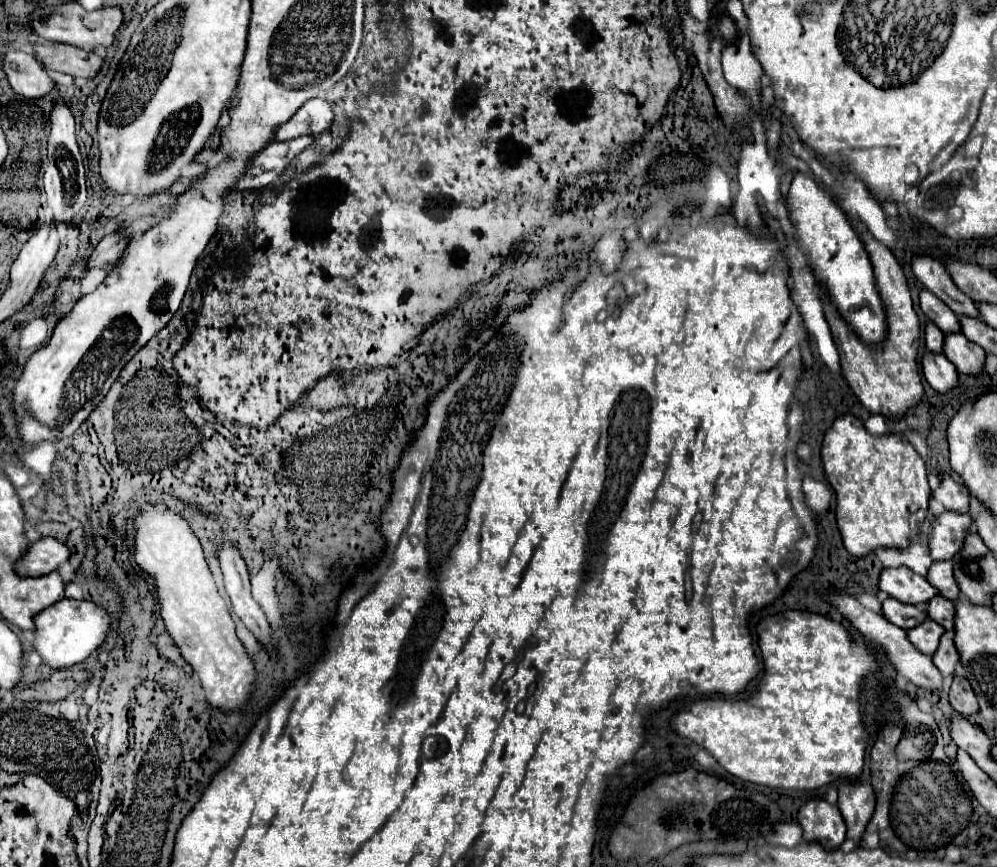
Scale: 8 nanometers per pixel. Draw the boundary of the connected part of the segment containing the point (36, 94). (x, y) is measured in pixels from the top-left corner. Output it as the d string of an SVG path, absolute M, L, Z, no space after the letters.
M9 51L3 61L3 69L7 73L13 91L27 99L41 99L55 85L45 67L35 59L33 53Z

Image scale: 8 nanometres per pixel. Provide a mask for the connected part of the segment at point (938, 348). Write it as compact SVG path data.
M927 323L927 327L925 327L925 345L931 353L943 353L943 339L945 339L943 331L937 325Z

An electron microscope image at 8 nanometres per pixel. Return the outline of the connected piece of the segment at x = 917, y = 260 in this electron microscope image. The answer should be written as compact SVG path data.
M913 257L913 273L923 283L925 289L929 289L933 295L937 295L949 309L953 309L959 317L973 317L981 319L975 301L969 299L951 279L947 269L931 259L931 257Z

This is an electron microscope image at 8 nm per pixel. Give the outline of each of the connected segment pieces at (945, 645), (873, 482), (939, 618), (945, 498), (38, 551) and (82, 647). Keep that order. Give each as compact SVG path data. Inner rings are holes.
M947 631L947 633L941 637L939 649L937 649L935 655L933 655L933 663L935 663L935 667L941 671L943 677L953 675L953 673L955 673L955 667L957 667L957 663L959 663L959 653L957 653L957 649L955 649L953 635L955 635L955 631Z
M843 415L825 433L821 459L827 481L837 495L837 527L851 555L867 557L877 549L907 549L913 543L919 535L919 523L927 519L931 489L927 485L925 463L907 439L899 439L899 435L871 437L857 417Z
M935 595L927 605L927 613L929 613L929 619L941 623L941 627L953 629L953 619L955 619L955 603L953 601L949 601L941 595Z
M945 475L941 481L941 487L933 491L933 497L943 503L947 511L955 513L967 513L969 511L969 489L965 485L959 485L951 479L951 475Z
M43 537L29 547L29 553L17 563L17 571L21 575L41 577L55 571L61 563L69 559L69 555L71 551L65 543L53 537Z
M61 599L53 607L41 611L35 617L35 651L47 661L53 669L67 669L81 661L87 661L87 657L99 649L111 629L111 617L109 613L93 603L93 601L77 601L77 599Z

